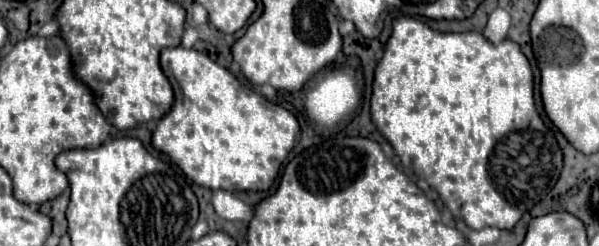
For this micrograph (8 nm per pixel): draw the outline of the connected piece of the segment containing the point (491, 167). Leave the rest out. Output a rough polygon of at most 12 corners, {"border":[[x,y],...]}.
{"border":[[401,16],[372,123],[472,229],[562,151],[520,45]]}

